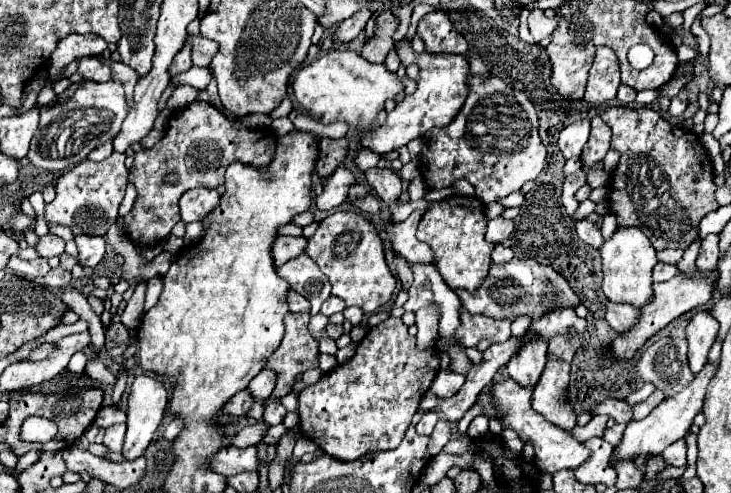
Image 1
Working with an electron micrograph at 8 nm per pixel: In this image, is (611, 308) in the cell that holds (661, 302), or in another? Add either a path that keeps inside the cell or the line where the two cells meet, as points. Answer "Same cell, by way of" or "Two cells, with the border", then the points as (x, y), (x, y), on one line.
Two cells, with the border (617, 334), (624, 334), (634, 329), (634, 327), (636, 327), (636, 325), (638, 325), (638, 323), (640, 322), (641, 310)

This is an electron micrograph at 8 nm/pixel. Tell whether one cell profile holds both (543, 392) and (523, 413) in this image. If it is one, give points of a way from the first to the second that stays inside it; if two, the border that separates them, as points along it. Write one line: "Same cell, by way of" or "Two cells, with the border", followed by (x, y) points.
Two cells, with the border (533, 388), (531, 398), (532, 409), (541, 413), (556, 427), (571, 430)

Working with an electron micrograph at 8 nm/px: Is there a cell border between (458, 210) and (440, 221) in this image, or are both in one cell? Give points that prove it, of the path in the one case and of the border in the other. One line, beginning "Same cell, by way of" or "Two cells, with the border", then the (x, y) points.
Same cell, by way of (456, 220)

